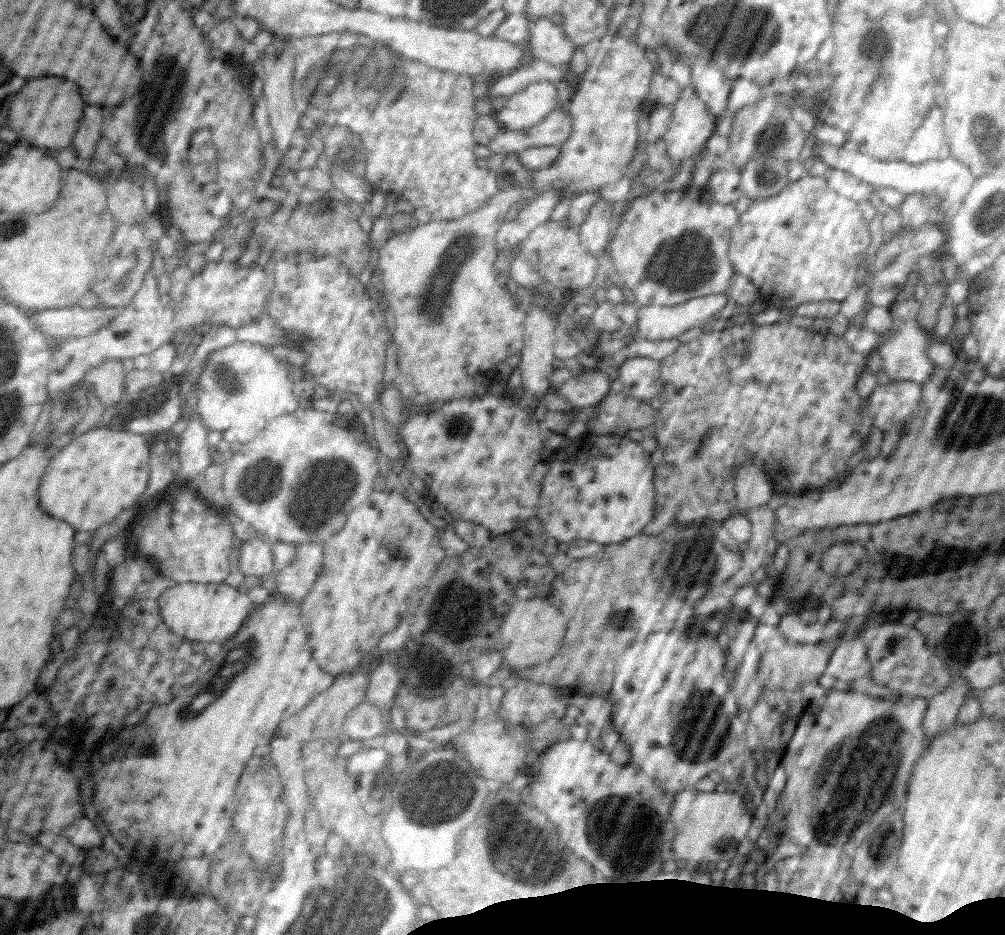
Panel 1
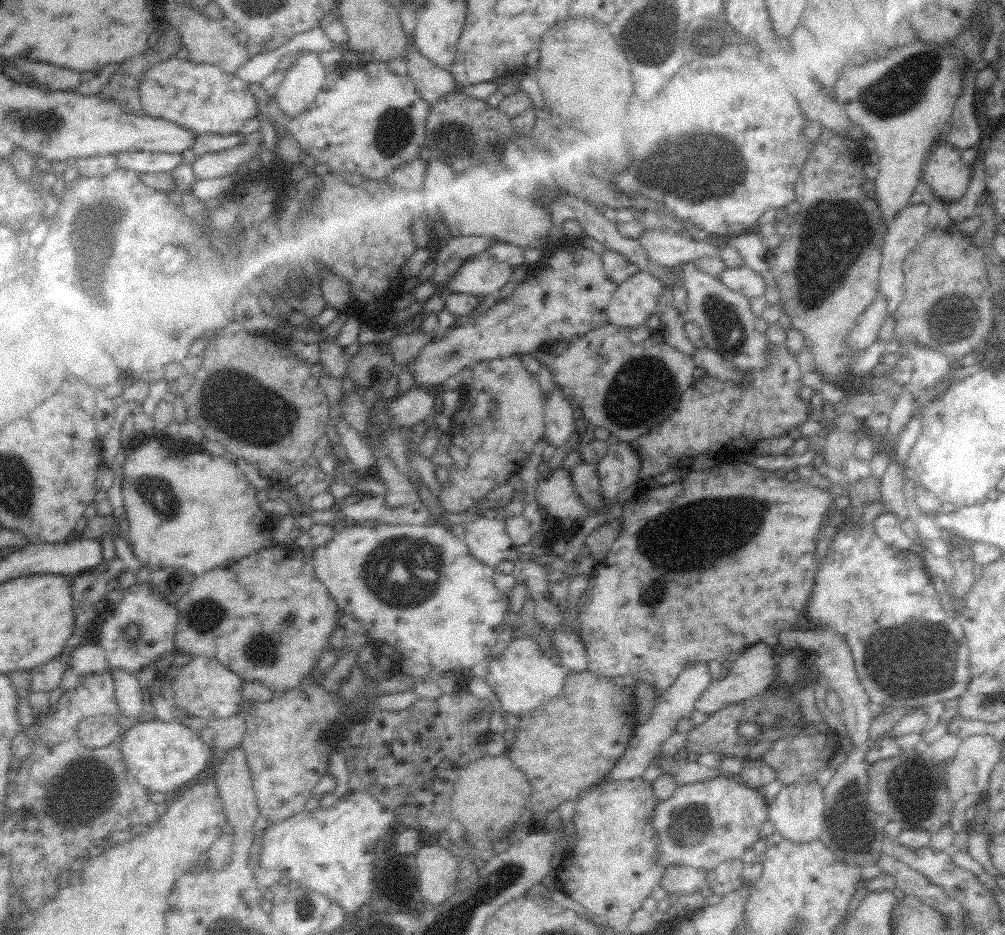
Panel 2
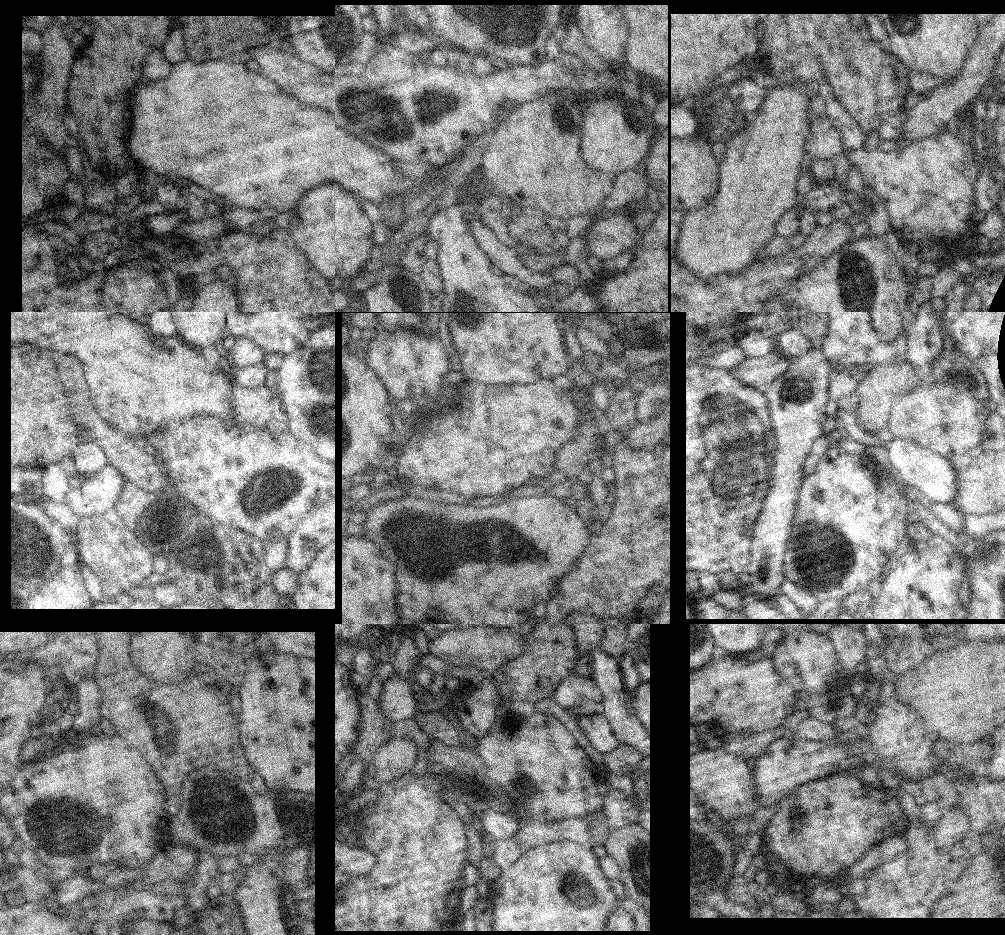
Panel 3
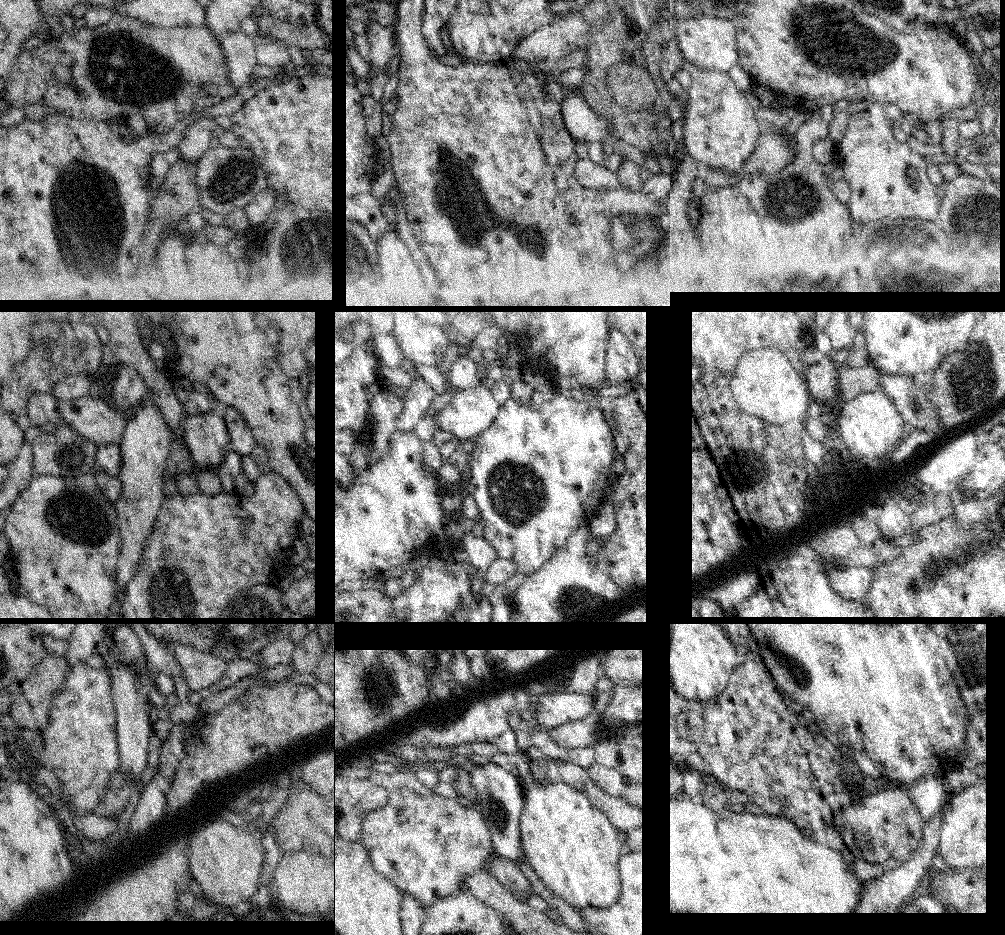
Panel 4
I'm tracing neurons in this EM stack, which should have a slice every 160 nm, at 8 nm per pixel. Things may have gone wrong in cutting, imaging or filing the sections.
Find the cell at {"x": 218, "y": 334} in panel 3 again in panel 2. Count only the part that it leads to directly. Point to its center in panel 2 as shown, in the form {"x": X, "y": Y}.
{"x": 163, "y": 756}

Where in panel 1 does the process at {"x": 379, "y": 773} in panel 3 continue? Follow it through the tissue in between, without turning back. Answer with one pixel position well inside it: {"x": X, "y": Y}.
{"x": 642, "y": 377}

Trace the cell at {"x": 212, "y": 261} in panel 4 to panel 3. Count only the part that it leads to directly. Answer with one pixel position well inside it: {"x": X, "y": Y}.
{"x": 726, "y": 783}

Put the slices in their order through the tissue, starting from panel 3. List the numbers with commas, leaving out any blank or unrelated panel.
3, 1, 4, 2

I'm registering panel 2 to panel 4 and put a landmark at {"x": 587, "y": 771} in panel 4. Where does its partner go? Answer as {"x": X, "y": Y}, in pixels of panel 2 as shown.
{"x": 98, "y": 640}

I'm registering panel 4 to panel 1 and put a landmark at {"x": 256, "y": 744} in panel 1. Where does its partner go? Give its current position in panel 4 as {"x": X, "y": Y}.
{"x": 861, "y": 610}

